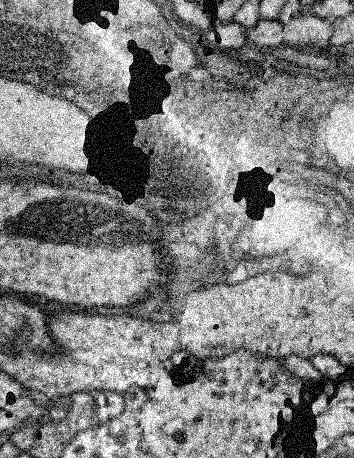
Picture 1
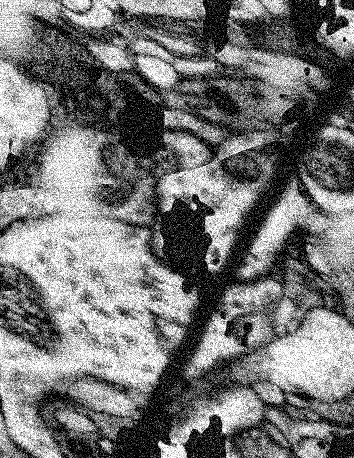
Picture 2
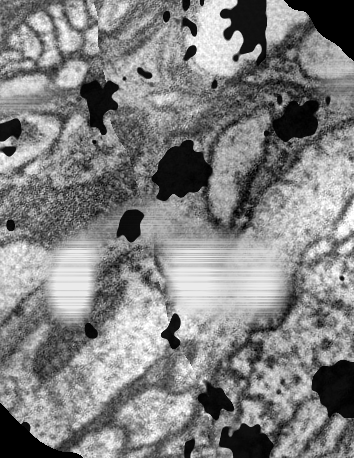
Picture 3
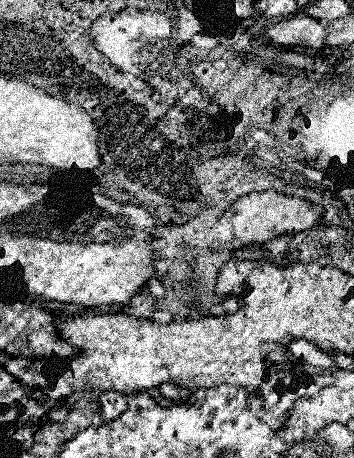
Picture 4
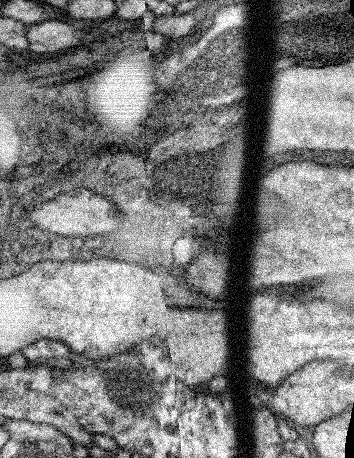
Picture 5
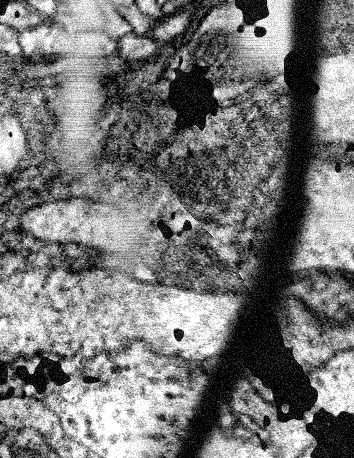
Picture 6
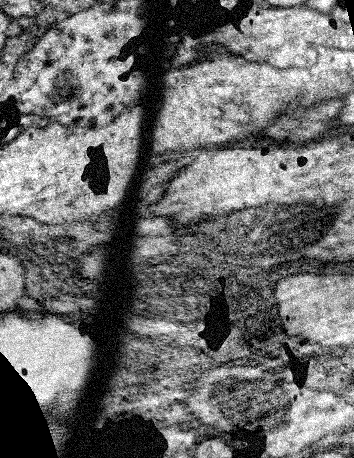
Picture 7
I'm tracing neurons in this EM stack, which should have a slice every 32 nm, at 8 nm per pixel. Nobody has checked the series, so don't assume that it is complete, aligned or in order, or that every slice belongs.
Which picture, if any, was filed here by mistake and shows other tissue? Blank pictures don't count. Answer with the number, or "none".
2

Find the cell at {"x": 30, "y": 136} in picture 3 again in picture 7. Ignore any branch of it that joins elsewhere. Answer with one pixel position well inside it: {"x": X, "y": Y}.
{"x": 268, "y": 418}

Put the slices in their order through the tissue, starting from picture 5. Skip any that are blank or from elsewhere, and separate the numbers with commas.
5, 7, 6, 1, 4, 3

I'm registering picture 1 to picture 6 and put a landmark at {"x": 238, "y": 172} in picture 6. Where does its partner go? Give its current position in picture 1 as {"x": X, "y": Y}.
{"x": 156, "y": 170}

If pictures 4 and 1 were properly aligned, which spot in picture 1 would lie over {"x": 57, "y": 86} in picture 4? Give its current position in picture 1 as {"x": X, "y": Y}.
{"x": 54, "y": 87}

